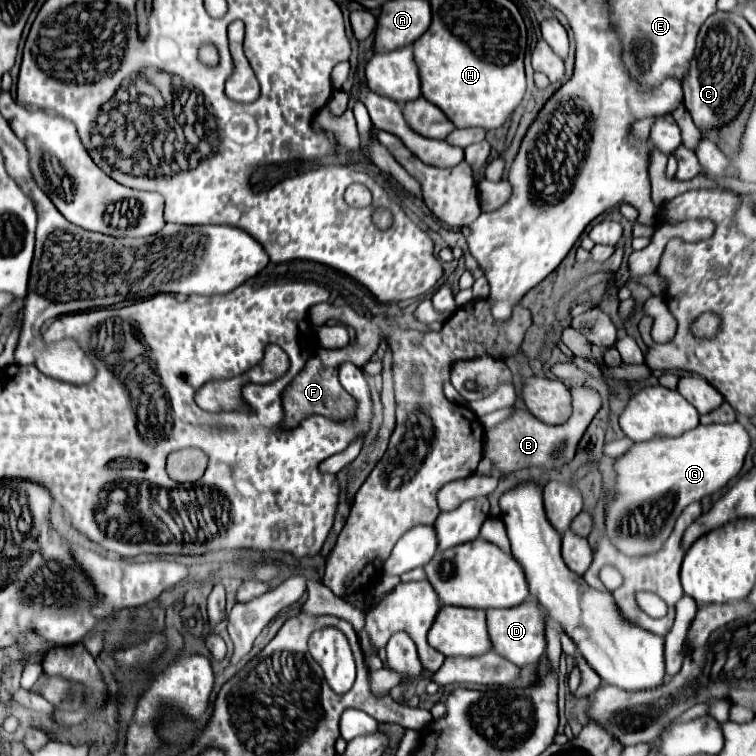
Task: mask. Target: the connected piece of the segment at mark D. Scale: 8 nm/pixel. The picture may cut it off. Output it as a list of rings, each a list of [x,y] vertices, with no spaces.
[[[532,600],[522,602],[514,608],[506,608],[506,610],[496,610],[496,608],[486,610],[486,624],[488,624],[488,636],[492,642],[492,650],[496,650],[496,654],[508,658],[516,666],[536,664],[540,656],[544,656],[546,652],[544,620],[546,620],[546,614]]]

